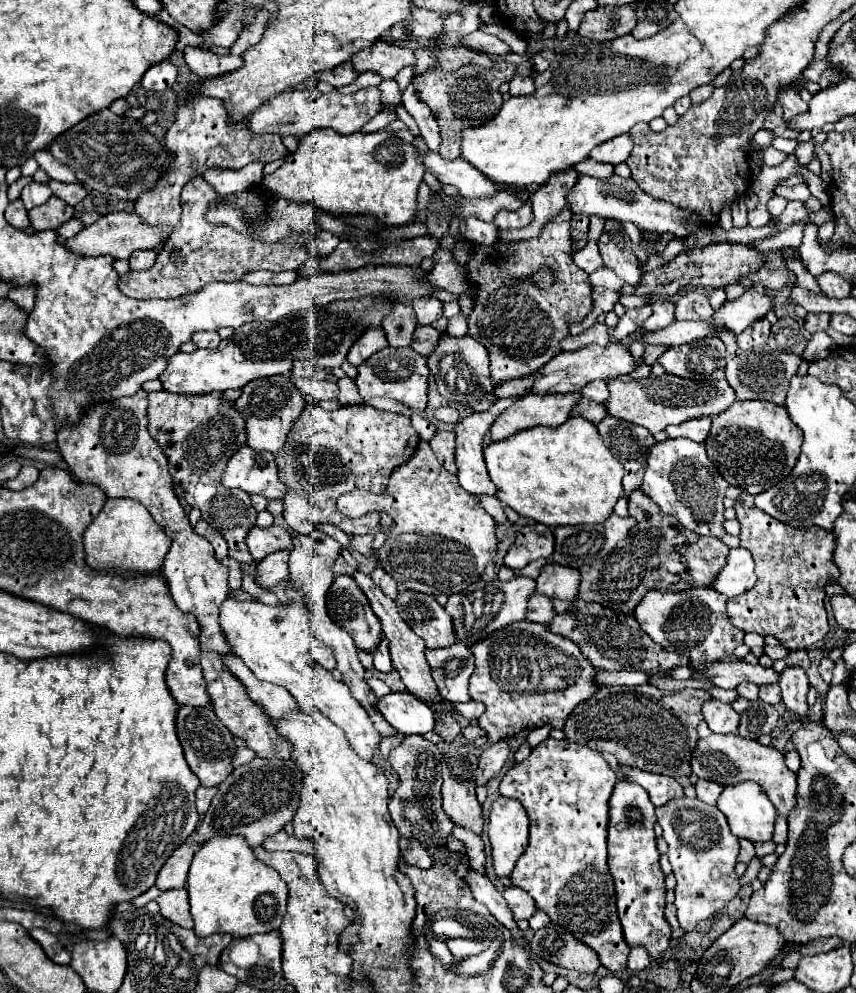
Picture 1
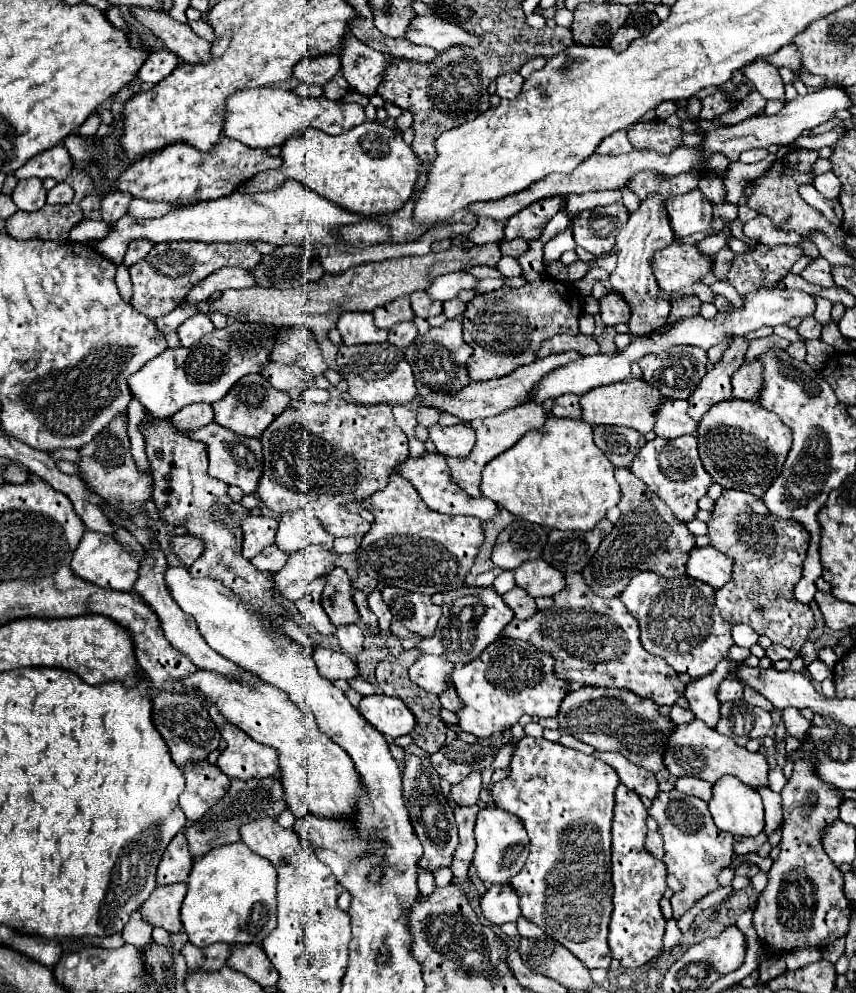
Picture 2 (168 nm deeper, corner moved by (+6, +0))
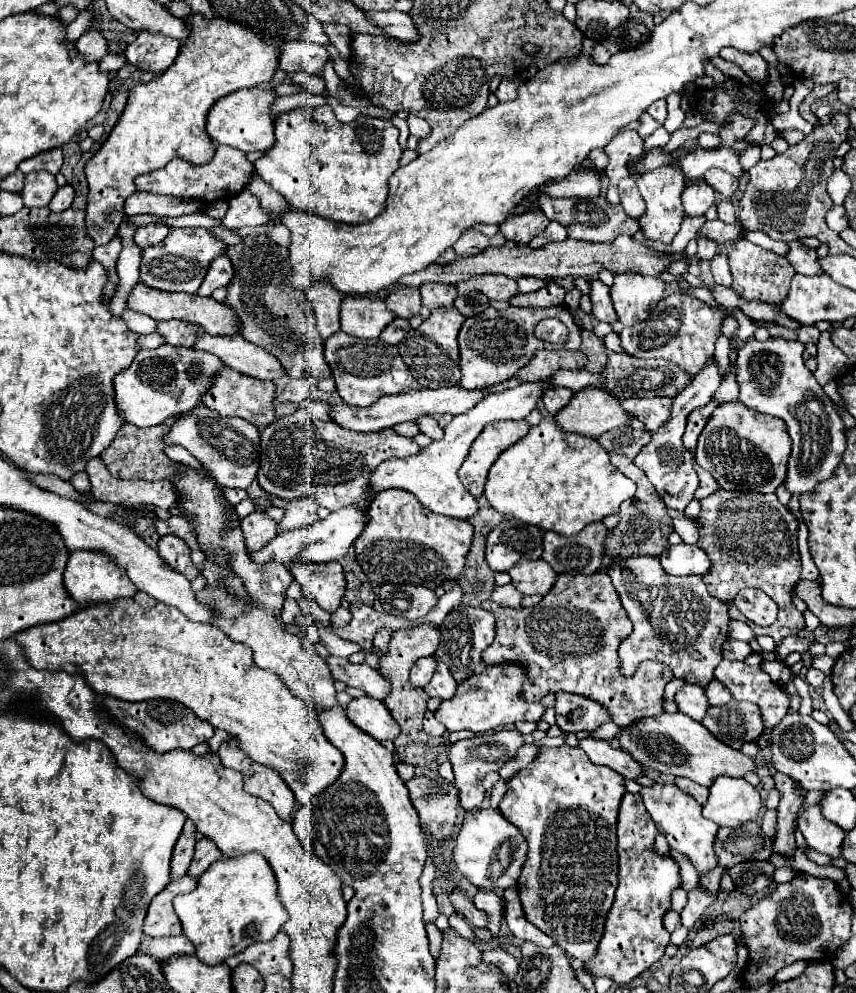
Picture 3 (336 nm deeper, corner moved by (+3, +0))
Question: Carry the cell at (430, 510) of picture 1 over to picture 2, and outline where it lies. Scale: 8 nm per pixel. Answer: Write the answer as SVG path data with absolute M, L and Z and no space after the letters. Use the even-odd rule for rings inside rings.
M391 474L385 490L373 494L355 508L367 508L373 514L371 530L363 536L357 548L357 558L361 568L381 586L437 594L465 584L473 558L483 544L481 522L469 516L455 518L429 510L413 486L399 474Z

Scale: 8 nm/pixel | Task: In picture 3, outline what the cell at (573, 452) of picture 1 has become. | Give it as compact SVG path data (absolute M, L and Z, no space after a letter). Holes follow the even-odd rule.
M542 398L538 400L538 409L543 415L542 422L538 426L532 426L532 430L522 440L518 440L514 446L510 446L498 456L498 460L488 472L484 496L488 498L492 508L502 514L514 516L526 524L534 524L542 530L554 530L562 536L574 536L584 526L600 522L604 516L616 514L620 504L636 492L636 484L612 466L610 454L596 442L596 438L562 430L556 418L548 416Z

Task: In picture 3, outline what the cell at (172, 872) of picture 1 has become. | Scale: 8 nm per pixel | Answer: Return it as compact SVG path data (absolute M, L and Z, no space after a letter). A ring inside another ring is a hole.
M186 820L184 830L174 846L174 852L172 852L172 868L170 868L172 880L188 874L188 868L190 868L190 862L194 856L194 844L196 844L196 828L194 828L192 820Z

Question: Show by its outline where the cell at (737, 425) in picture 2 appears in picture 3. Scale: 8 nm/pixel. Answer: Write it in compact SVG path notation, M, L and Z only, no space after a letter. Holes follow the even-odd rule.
M724 402L712 412L698 438L696 462L708 470L724 490L770 494L776 492L786 478L790 444L784 420L748 410L742 402Z

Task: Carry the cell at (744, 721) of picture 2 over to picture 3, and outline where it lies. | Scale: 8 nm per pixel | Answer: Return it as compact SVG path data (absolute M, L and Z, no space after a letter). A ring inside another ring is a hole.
M736 702L734 706L712 706L702 724L724 744L742 748L742 744L764 734L760 708L752 702Z

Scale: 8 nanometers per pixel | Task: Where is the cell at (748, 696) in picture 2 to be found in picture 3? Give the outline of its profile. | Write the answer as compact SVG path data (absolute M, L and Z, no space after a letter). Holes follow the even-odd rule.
M722 659L714 676L730 688L735 700L750 701L760 706L766 730L784 718L788 710L788 694L784 688L774 684L760 666Z

